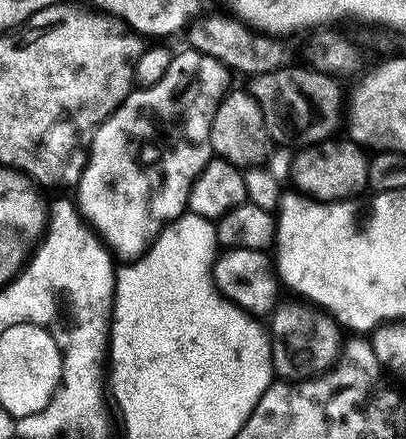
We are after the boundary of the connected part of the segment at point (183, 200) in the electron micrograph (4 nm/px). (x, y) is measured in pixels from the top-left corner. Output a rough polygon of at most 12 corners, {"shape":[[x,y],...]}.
{"shape":[[138,87],[76,186],[87,225],[137,259],[187,212],[213,117],[158,117]]}

